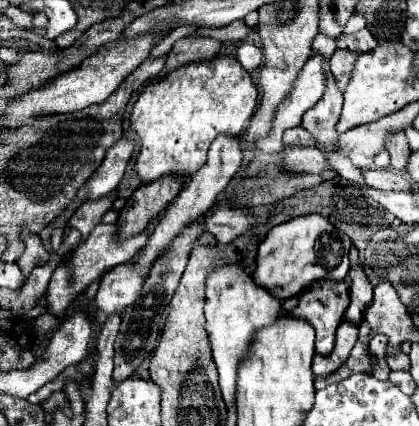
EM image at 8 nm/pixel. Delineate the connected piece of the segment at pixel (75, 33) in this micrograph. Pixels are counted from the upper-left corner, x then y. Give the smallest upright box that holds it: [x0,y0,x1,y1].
[55,28,85,48]

